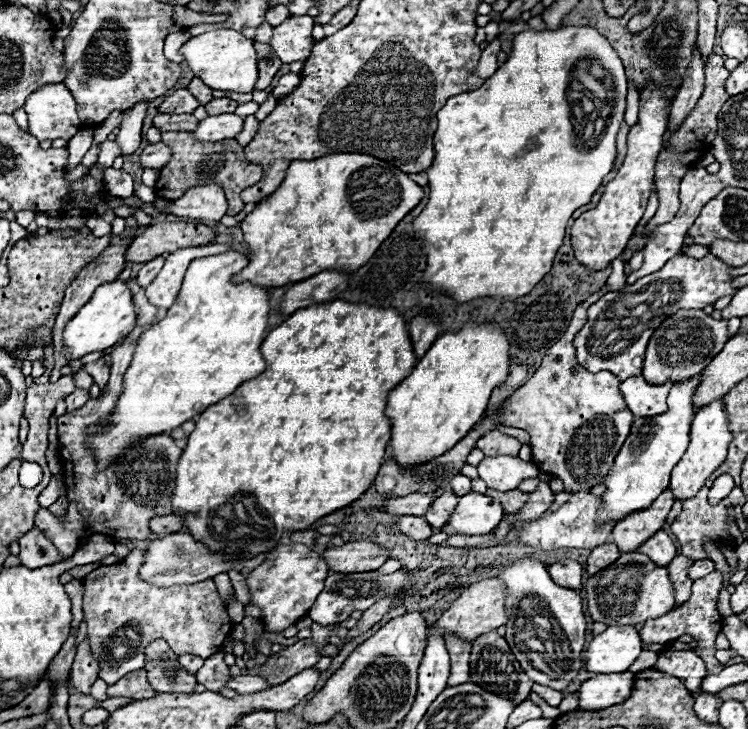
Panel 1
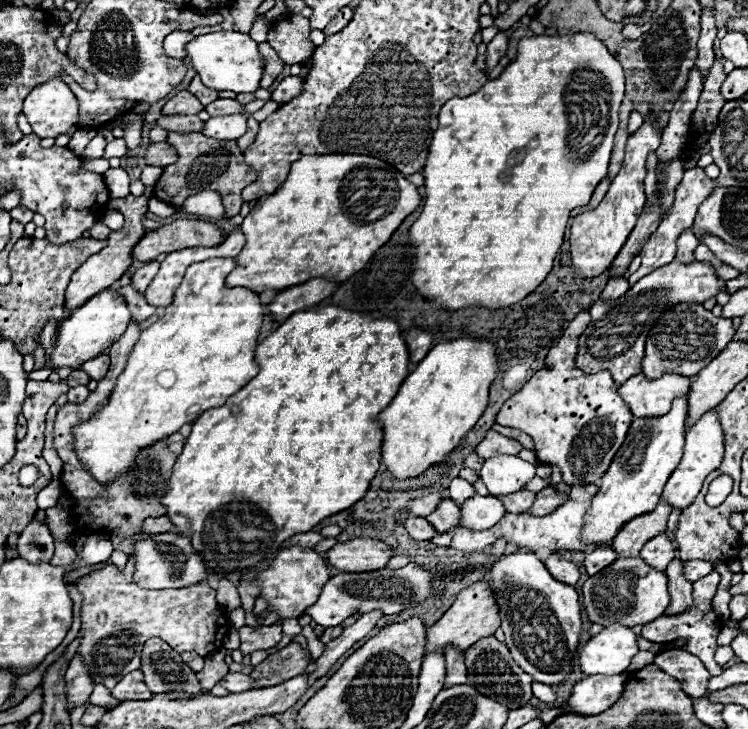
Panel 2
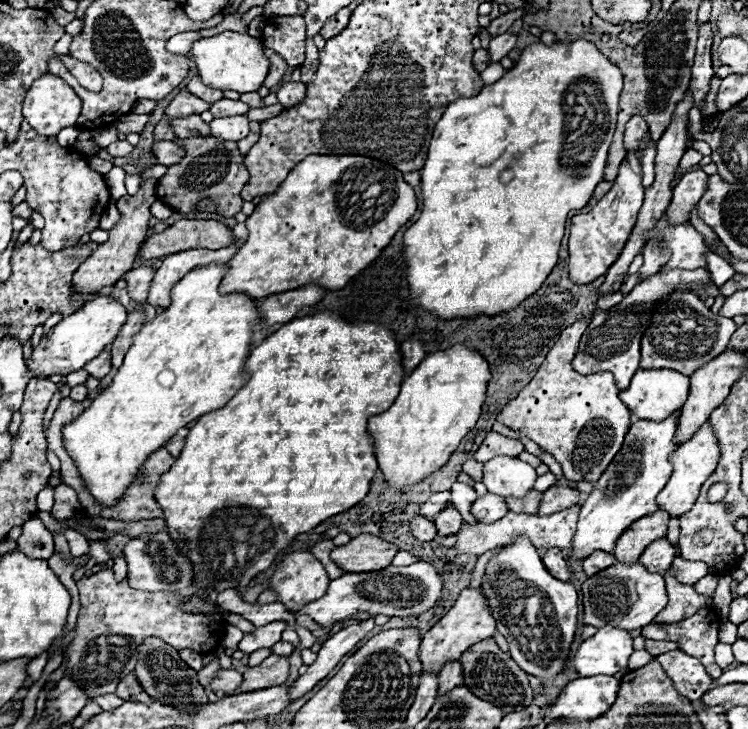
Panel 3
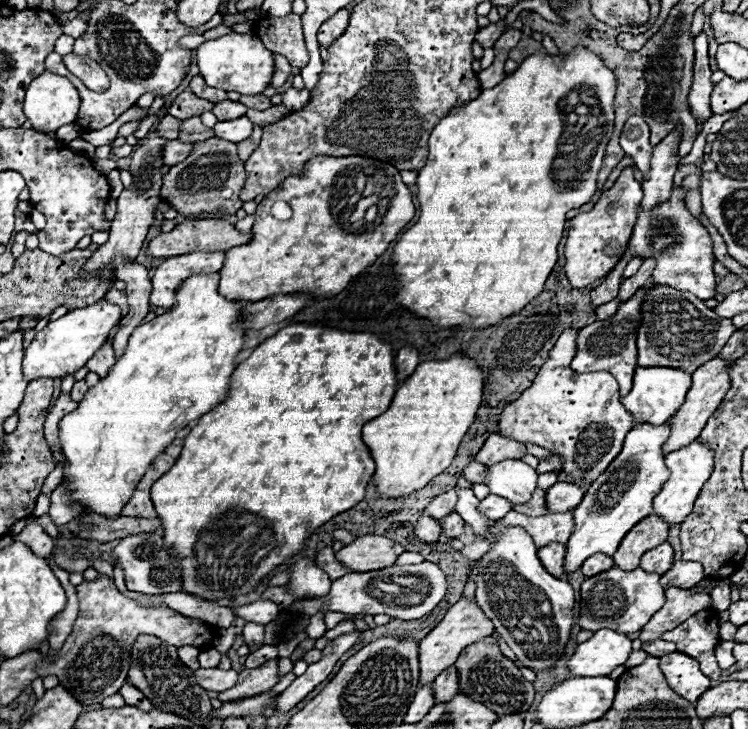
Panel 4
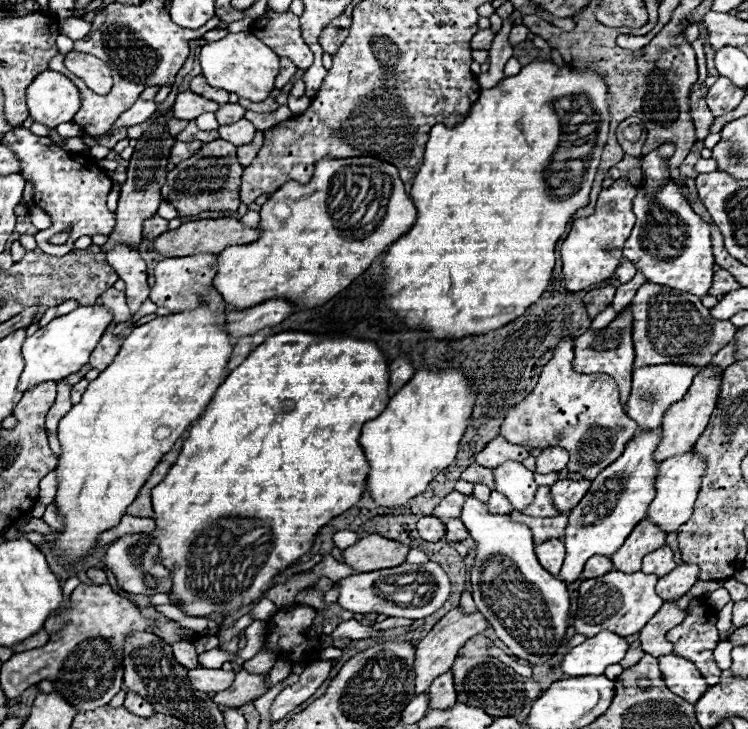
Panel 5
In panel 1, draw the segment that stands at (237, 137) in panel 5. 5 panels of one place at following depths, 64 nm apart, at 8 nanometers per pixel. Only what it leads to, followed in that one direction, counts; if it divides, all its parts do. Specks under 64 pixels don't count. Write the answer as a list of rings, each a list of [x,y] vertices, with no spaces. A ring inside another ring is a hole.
[[[220,114],[220,116],[208,116],[200,120],[198,128],[192,132],[198,140],[204,142],[216,142],[216,140],[228,140],[236,138],[240,134],[244,120],[236,114]]]

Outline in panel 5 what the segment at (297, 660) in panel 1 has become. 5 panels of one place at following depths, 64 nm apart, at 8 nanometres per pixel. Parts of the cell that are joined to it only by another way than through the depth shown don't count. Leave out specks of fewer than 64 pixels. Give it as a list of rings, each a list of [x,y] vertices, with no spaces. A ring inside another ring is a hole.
[[[242,670],[236,674],[232,686],[226,688],[224,692],[216,692],[212,700],[224,708],[238,708],[238,706],[262,696],[264,690],[266,690],[264,688],[264,676],[248,674]]]

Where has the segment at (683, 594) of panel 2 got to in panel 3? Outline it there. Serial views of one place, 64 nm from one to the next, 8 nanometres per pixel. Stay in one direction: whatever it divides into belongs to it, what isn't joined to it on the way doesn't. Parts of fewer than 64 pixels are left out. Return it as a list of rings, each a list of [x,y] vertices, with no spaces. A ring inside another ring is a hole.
[[[670,572],[664,574],[666,578],[666,592],[668,592],[668,604],[666,608],[656,616],[654,624],[674,624],[676,620],[684,620],[684,616],[696,614],[702,606],[712,606],[712,598],[698,594],[692,586],[680,584]]]

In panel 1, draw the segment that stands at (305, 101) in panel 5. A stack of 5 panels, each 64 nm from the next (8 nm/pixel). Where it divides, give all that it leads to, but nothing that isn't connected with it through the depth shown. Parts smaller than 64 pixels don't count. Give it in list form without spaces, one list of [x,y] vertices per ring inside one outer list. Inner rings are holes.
[[[286,74],[286,76],[282,76],[282,78],[278,80],[278,84],[276,84],[276,88],[272,90],[272,94],[276,94],[276,98],[282,100],[284,96],[292,94],[298,86],[300,86],[300,76],[298,76],[298,74]]]

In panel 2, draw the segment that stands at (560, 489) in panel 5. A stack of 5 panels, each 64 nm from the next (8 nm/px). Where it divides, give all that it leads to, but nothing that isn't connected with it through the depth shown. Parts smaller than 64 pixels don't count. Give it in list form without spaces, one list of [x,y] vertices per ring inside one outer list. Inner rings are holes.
[[[548,486],[536,494],[536,500],[534,500],[534,506],[530,508],[530,514],[532,516],[544,516],[544,512],[552,512],[552,508],[558,508],[568,498],[570,496],[566,492]]]

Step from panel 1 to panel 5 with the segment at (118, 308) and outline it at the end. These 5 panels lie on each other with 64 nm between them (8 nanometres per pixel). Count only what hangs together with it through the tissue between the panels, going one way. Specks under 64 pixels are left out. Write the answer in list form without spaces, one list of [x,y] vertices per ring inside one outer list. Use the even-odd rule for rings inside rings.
[[[80,306],[66,316],[54,318],[48,326],[28,336],[22,344],[22,356],[26,360],[26,366],[20,376],[20,392],[26,392],[28,388],[34,388],[42,382],[60,382],[70,374],[76,374],[84,364],[88,364],[90,352],[96,348],[96,342],[108,328],[110,320],[112,314],[104,306]]]

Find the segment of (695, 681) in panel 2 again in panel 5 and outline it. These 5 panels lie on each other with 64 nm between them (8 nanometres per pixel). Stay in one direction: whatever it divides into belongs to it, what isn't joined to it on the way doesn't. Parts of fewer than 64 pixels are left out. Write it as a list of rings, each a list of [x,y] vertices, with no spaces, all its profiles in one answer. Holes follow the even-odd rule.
[[[668,654],[658,658],[660,660],[660,672],[662,678],[666,682],[666,686],[680,696],[682,700],[688,700],[690,704],[694,704],[702,692],[706,692],[708,684],[706,680],[700,676],[700,672],[696,670],[696,666],[680,656]]]

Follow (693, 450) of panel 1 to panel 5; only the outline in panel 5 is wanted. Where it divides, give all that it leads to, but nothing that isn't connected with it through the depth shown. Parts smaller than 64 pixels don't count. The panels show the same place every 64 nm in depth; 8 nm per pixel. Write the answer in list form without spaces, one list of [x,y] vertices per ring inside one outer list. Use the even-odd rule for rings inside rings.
[[[686,452],[682,456],[672,456],[664,462],[660,462],[660,472],[656,476],[656,496],[652,500],[652,504],[648,506],[648,520],[652,520],[652,524],[656,524],[662,532],[670,534],[676,532],[680,528],[680,524],[686,524],[686,520],[692,514],[694,508],[694,500],[698,496],[700,490],[700,478],[704,474],[704,464],[702,460],[696,456],[696,452]]]

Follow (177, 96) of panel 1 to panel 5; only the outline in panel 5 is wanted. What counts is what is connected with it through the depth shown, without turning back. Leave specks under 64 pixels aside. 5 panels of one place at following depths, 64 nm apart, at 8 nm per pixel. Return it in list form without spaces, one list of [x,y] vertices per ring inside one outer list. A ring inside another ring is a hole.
[[[180,92],[176,98],[176,104],[172,108],[174,118],[178,120],[194,120],[204,112],[214,112],[218,104],[212,104],[212,100],[204,100],[202,96],[196,96],[194,92]]]

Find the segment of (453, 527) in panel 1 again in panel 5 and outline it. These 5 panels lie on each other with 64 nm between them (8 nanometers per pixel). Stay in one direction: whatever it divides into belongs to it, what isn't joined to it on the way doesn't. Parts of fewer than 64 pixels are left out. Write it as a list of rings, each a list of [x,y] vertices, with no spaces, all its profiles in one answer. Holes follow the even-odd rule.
[[[492,492],[490,494],[488,508],[492,508],[492,512],[496,512],[496,514],[508,514],[508,512],[512,512],[510,500],[504,494],[500,494],[500,492]]]

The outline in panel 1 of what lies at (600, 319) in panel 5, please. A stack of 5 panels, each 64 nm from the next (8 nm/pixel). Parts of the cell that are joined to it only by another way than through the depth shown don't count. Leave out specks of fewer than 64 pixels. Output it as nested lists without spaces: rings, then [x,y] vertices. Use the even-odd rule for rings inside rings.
[[[618,260],[612,261],[612,274],[606,282],[608,292],[620,292],[620,288],[626,286],[626,274],[624,274],[624,264]]]

